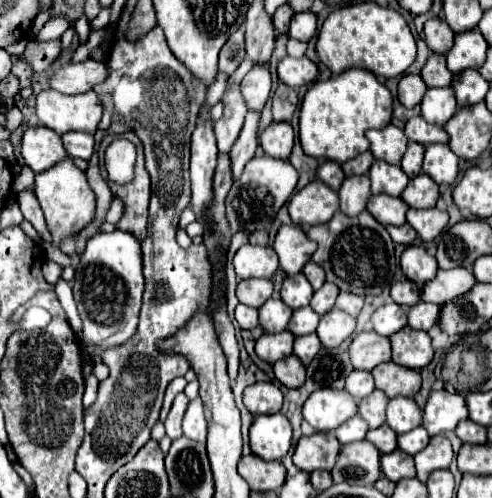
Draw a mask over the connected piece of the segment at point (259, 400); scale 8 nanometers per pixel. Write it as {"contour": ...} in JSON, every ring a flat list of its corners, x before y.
{"contour":[[256,382,244,390,244,406,252,414,276,414,282,408,282,392,272,382]]}

